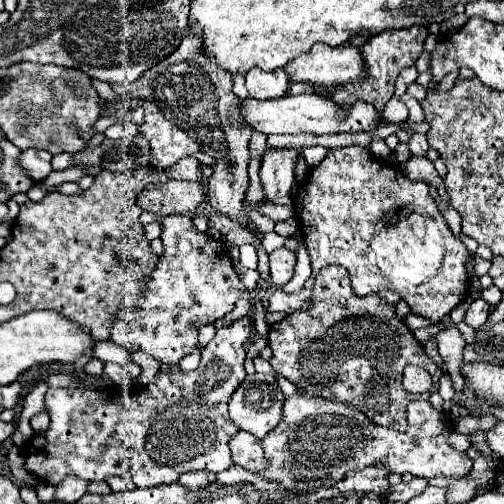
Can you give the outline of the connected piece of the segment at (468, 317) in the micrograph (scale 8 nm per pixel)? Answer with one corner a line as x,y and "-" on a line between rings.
477,298
477,300
473,300
473,304
469,306
469,310
467,310
467,314
465,314
465,322
467,322
471,328
477,330
479,326
483,326
483,324
487,322
489,312
491,312
491,306
489,306
483,298

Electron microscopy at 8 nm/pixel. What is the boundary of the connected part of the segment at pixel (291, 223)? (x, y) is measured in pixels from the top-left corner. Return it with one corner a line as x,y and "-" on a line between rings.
291,216
291,218
275,224
275,232
281,234
281,236
287,236
287,238
293,236
293,234
297,234
297,230
299,230
299,222
297,222
295,216

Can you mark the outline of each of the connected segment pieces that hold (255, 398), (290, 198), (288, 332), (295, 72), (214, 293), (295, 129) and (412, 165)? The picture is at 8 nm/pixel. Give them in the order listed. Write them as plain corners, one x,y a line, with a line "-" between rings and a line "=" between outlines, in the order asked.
247,374
229,400
229,416
239,430
261,440
279,422
283,400
285,396
273,376
=
269,148
261,160
261,186
267,204
295,204
295,180
293,168
297,162
297,150
=
338,265
327,266
315,276
315,284
311,290
311,304
301,308
299,312
289,314
285,320
273,324
267,340
273,350
271,358
273,370
291,380
299,390
311,392
311,396
321,396
325,400
353,404
361,408
361,412
365,412
367,418
373,420
375,424
399,432
407,430
407,404
414,396
401,386
403,368
407,364
423,366
433,376
430,394
438,391
439,376
443,374
435,366
435,362
423,352
423,346
415,340
407,324
397,318
395,304
389,304
385,298
377,294
357,296
351,288
347,270
=
315,44
309,52
297,56
285,66
285,72
289,74
291,82
307,82
315,88
329,88
329,86
339,86
339,84
349,84
351,80
357,80
363,76
363,60
359,56
359,48
341,44
341,46
325,46
325,44
=
189,214
167,216
161,220
161,226
163,226
161,232
163,254
155,272
151,274
149,286
145,290
145,298
135,308
123,308
119,312
111,330
111,340
129,352
145,352
153,356
159,364
175,366
183,356
191,354
197,348
197,328
201,324
215,322
223,318
227,312
231,312
235,302
239,300
239,290
243,290
245,286
239,282
237,272
233,270
227,246
215,240
213,236
201,234
193,226
=
301,94
301,96
283,96
277,100
255,100
247,98
239,102
239,112
247,126
253,130
271,136
271,134
337,134
337,132
359,132
371,130
381,122
381,114
371,108
371,104
355,104
355,108
337,110
335,104
319,94
=
411,156
411,158
403,164
403,172
405,172
405,176
411,178
411,180
423,180
423,182
427,182
427,184
435,184
435,186
437,186
437,192
441,192
443,200
447,200
447,202
450,203
449,197
445,194
443,180
441,180
441,176
437,174
437,170
433,168
431,160

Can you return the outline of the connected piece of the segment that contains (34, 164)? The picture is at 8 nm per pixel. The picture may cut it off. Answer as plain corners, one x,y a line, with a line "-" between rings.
23,150
19,156
19,164
25,168
27,176
35,182
45,180
51,174
51,154
47,150

